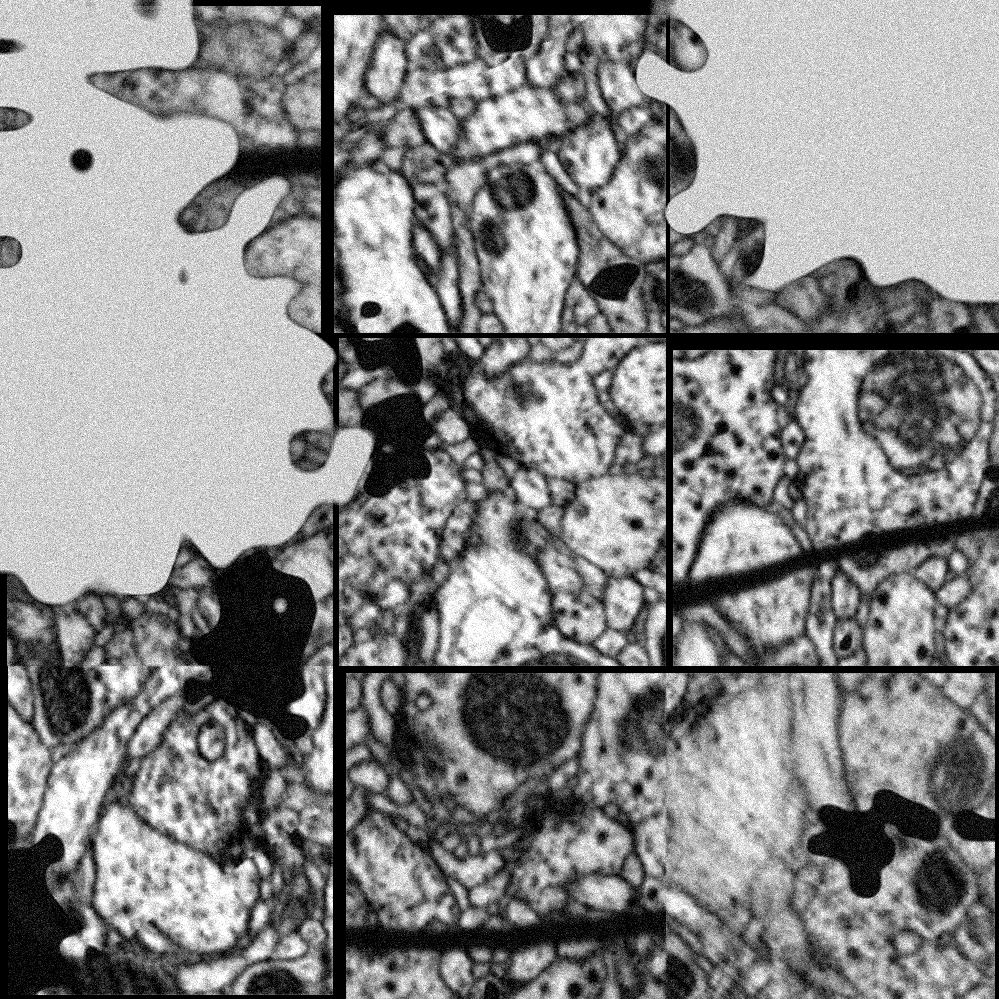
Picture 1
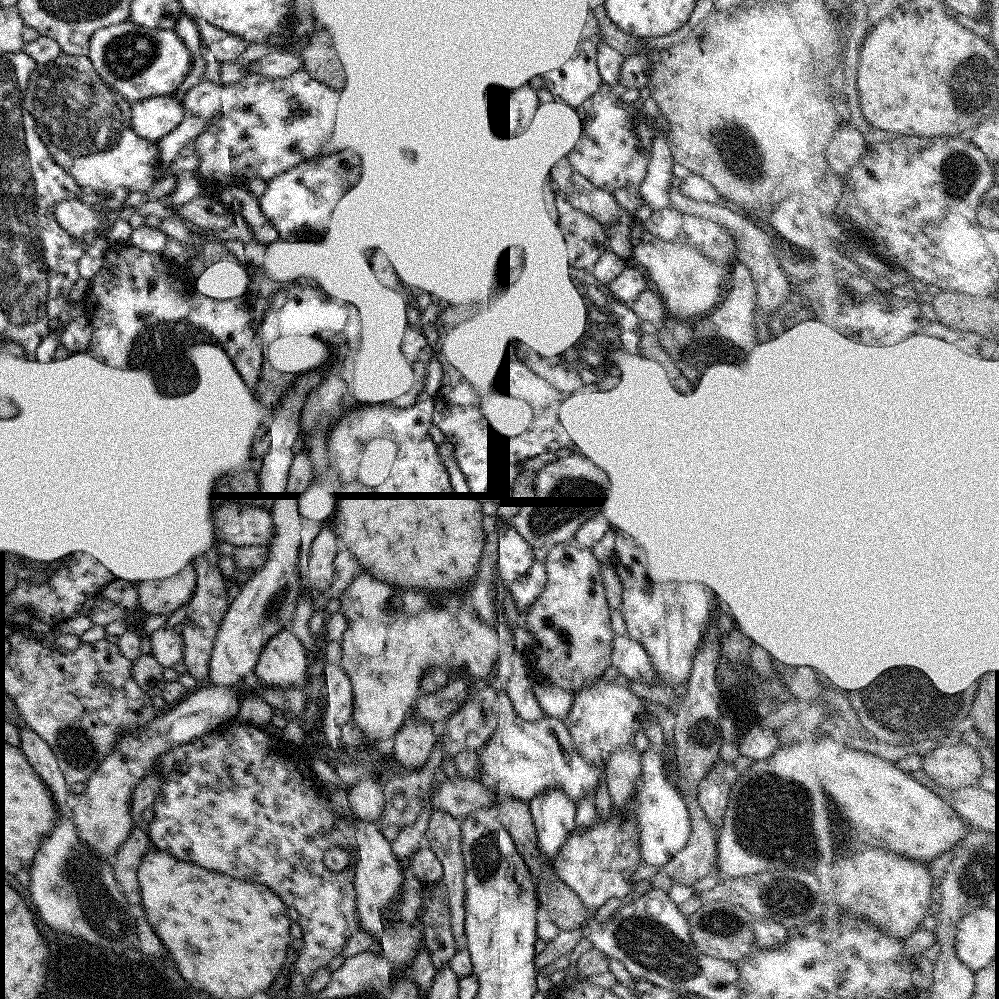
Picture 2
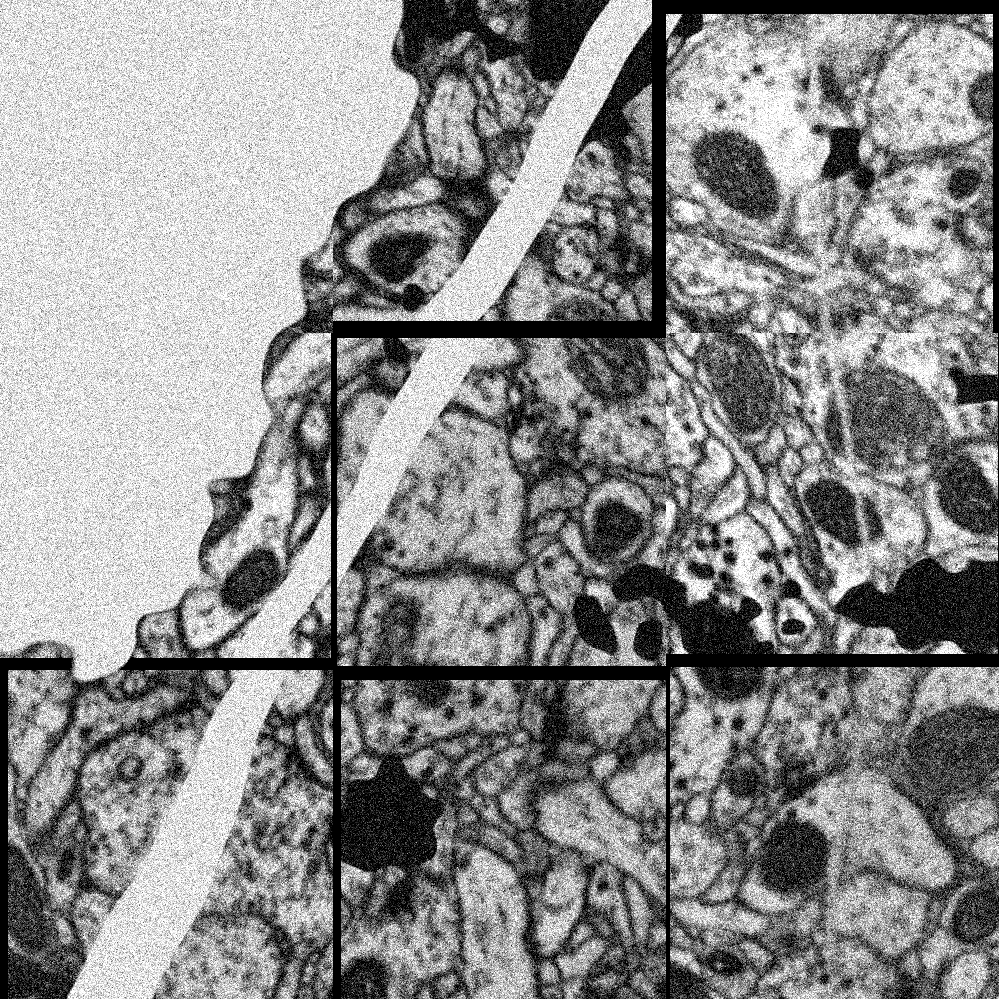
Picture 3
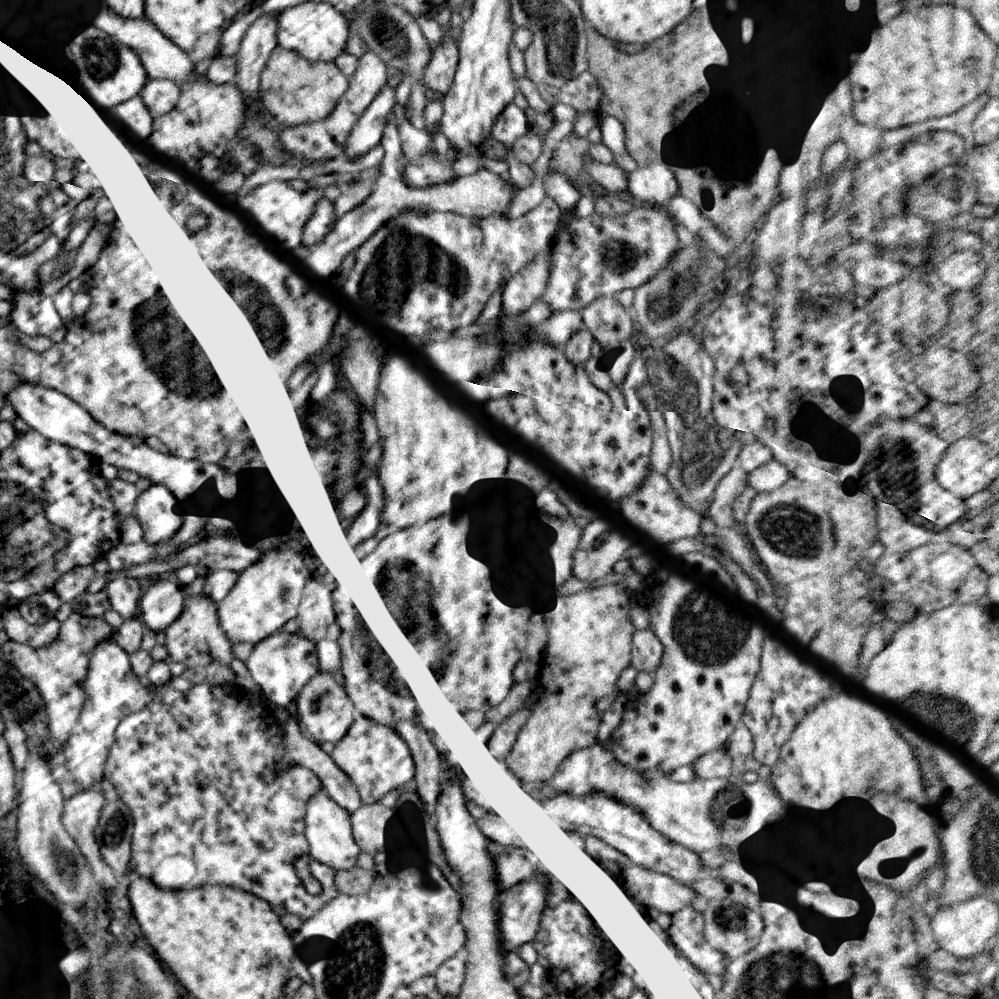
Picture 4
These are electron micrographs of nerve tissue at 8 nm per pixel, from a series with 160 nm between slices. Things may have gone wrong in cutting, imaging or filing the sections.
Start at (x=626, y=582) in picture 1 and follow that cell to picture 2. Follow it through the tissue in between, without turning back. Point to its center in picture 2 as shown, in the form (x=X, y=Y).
(x=618, y=222)

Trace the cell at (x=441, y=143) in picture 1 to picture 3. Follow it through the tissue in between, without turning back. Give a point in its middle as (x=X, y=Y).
(x=494, y=839)

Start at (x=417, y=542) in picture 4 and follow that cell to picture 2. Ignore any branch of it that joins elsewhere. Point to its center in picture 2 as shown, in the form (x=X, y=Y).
(x=393, y=637)

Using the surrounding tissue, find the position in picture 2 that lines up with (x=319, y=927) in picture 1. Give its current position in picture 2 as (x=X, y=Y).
(x=350, y=953)

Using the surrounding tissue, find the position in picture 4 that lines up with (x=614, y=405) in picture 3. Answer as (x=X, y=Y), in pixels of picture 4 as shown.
(x=571, y=437)

